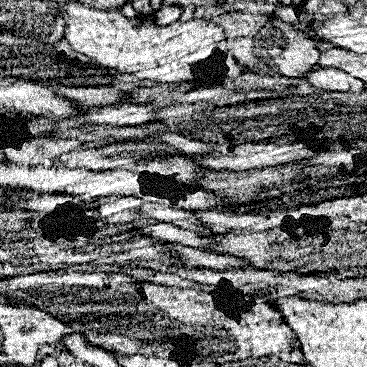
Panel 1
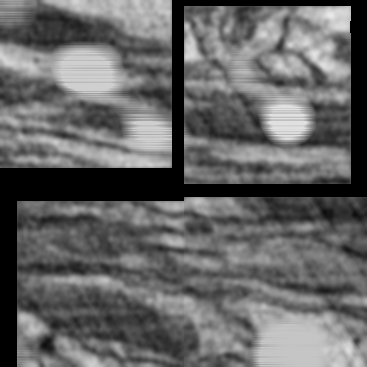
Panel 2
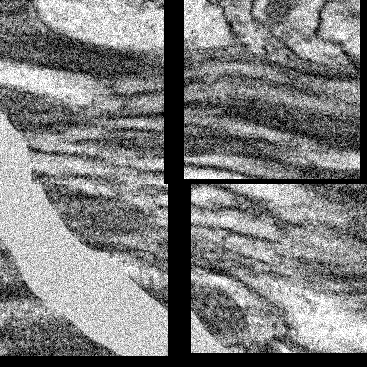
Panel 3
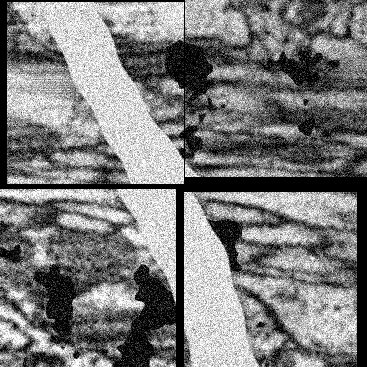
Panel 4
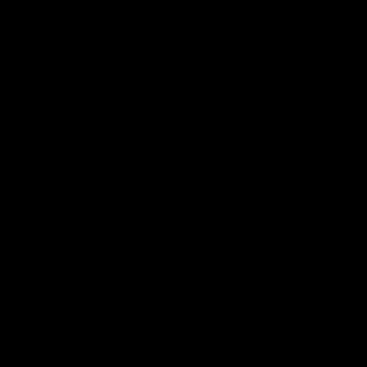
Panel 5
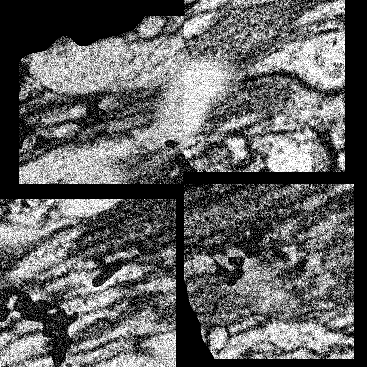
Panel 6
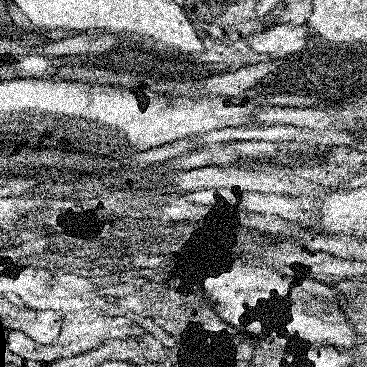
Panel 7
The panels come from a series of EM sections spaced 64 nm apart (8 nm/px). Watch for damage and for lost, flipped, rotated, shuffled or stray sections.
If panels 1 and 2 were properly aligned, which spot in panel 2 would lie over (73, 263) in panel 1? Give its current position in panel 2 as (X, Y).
(65, 259)

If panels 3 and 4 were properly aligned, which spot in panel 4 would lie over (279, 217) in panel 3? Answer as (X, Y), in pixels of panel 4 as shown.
(296, 223)

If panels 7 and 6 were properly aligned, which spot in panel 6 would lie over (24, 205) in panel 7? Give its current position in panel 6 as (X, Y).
(266, 256)

